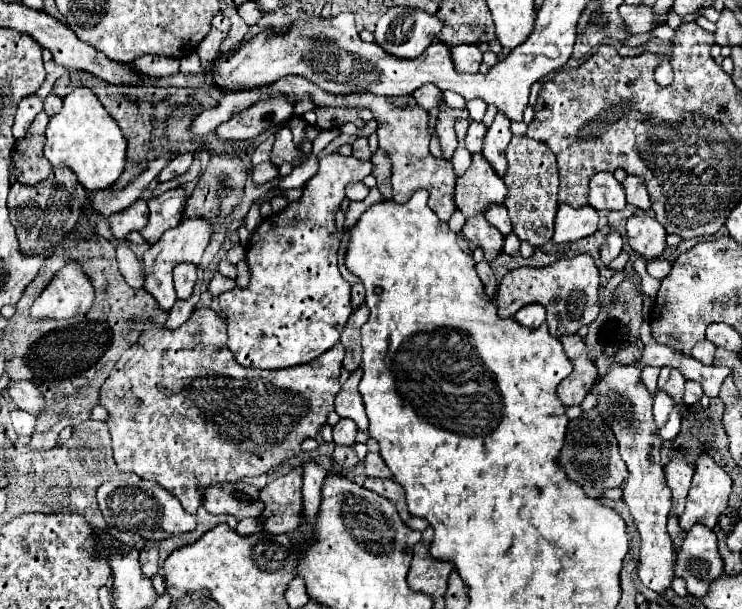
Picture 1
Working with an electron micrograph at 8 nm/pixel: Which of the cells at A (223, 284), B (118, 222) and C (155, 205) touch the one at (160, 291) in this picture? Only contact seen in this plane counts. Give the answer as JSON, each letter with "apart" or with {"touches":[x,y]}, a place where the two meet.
{"A":"apart","B":"apart","C":{"touches":[163,233]}}

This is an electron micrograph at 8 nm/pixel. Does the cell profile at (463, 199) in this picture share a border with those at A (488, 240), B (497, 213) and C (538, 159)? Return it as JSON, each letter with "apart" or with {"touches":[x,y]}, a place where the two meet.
{"A":{"touches":[475,214]},"B":{"touches":[492,202]},"C":{"touches":[506,189]}}

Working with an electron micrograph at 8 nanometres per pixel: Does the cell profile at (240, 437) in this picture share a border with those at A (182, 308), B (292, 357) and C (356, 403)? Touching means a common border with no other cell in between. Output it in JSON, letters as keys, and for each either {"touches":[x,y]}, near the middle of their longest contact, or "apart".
{"A":{"touches":[182,323]},"B":{"touches":[263,369]},"C":{"touches":[334,397]}}

